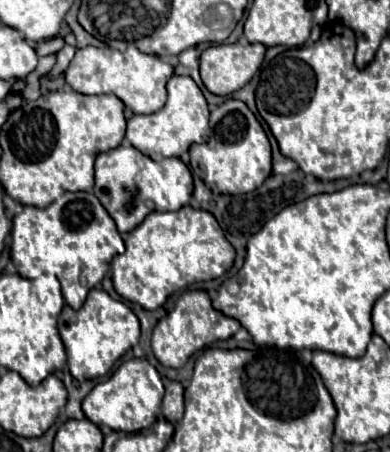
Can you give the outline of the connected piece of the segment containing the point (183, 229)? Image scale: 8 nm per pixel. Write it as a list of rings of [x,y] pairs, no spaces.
[[[189,205],[179,211],[149,213],[141,225],[127,233],[125,247],[127,251],[111,261],[113,287],[123,299],[151,311],[191,283],[221,277],[235,259],[235,249],[225,239],[217,219],[209,211]]]

